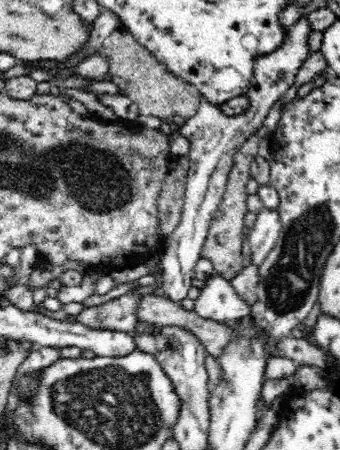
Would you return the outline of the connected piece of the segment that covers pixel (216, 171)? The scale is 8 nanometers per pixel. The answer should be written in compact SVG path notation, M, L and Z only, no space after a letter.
M301 16L286 30L285 40L278 49L271 54L256 58L251 86L244 94L249 106L243 114L225 116L208 99L201 98L197 114L180 125L178 130L171 130L171 133L183 134L190 141L187 157L191 162L180 222L159 252L162 266L159 278L164 296L172 302L180 304L188 296L188 290L192 288L195 266L201 259L200 252L208 232L208 224L222 201L234 152L239 150L239 146L248 140L249 136L256 135L276 101L282 99L295 84L296 74L311 52L308 47L311 30L311 22L306 16Z

